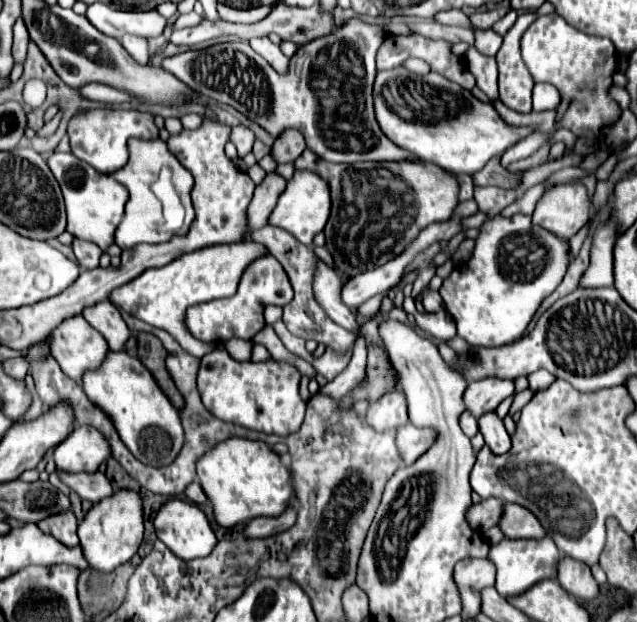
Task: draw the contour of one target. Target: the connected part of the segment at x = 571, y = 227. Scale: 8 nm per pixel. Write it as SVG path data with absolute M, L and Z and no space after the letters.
M581 181L553 185L539 199L533 223L553 231L561 239L571 239L587 221L591 213L591 201L587 187Z

